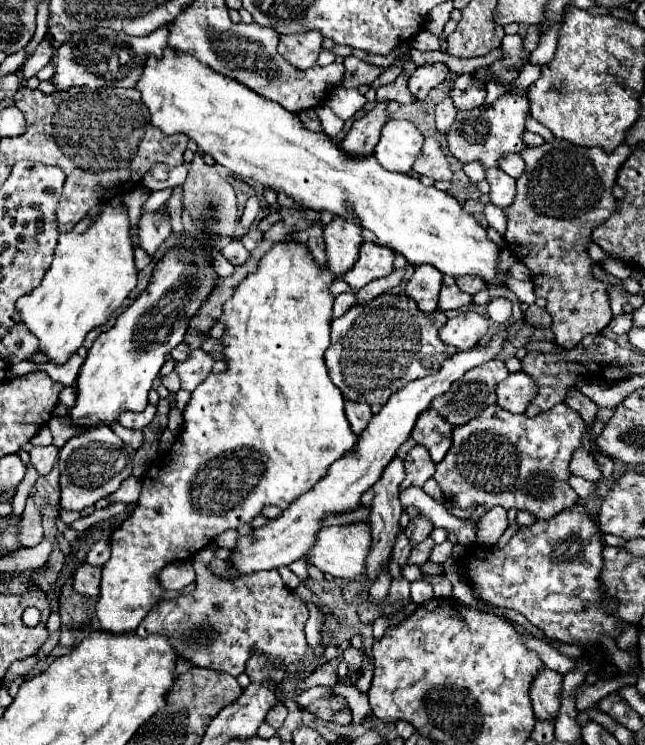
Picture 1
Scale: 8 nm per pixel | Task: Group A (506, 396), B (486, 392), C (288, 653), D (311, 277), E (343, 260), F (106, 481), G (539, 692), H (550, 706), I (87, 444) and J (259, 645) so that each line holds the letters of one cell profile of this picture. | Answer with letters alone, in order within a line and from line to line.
A
B
C J
D
E
F I
G H

